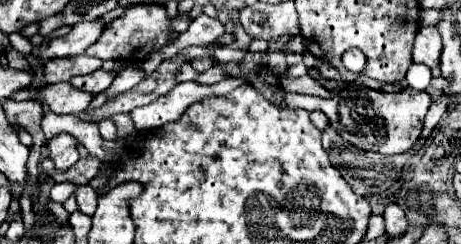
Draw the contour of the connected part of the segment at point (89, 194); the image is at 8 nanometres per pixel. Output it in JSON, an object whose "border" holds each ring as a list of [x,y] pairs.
{"border":[[[81,185],[75,191],[75,199],[77,199],[77,209],[89,217],[93,217],[95,209],[97,209],[97,193],[93,187],[89,185]]]}

